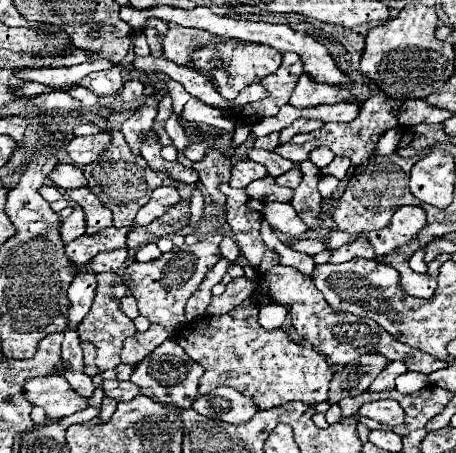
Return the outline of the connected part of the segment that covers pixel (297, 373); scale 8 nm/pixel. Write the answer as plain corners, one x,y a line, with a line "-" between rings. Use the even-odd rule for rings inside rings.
245,300
229,310
229,316
207,316
177,332
179,346
205,370
199,380
199,394
207,394
219,386
229,386
245,396
251,396
259,410
283,406
291,400
305,404
327,400
327,388
333,376
329,360
315,348
295,344
283,328
265,330
259,324
257,314
259,304

